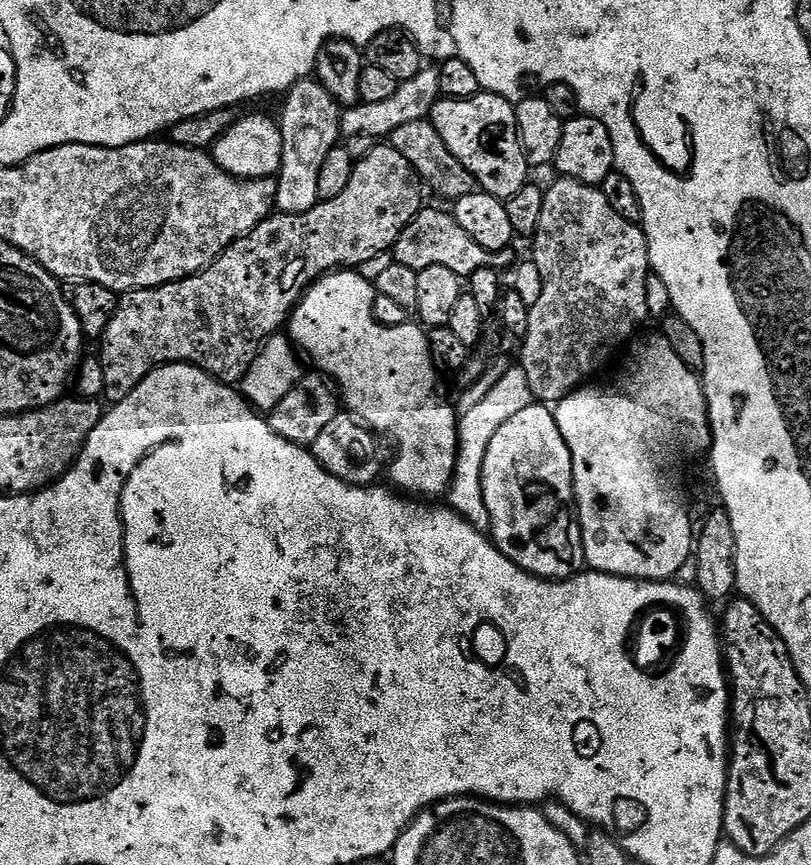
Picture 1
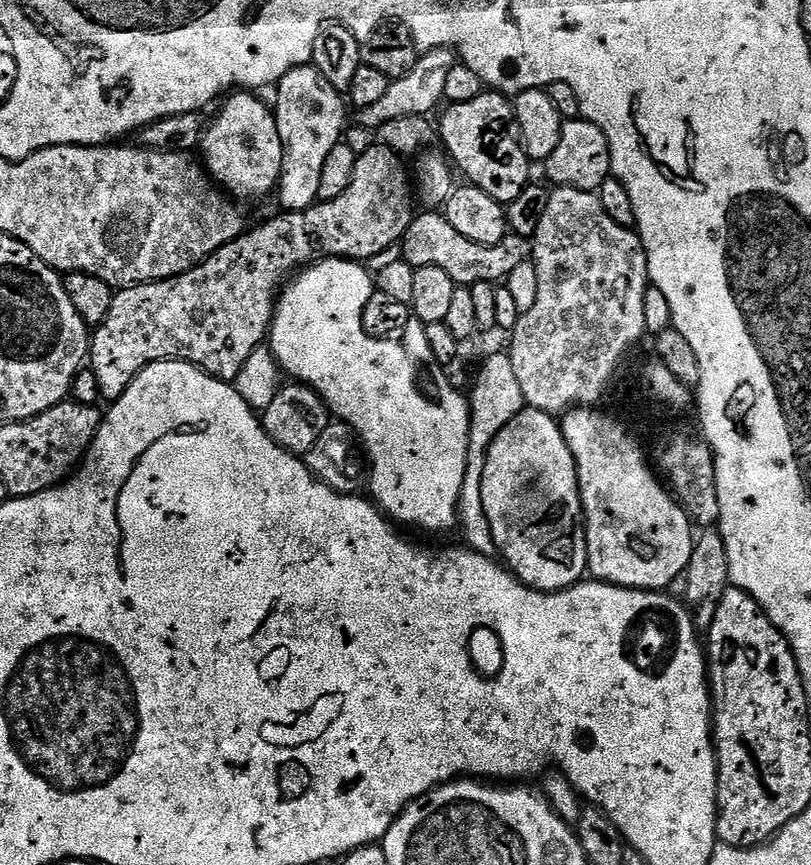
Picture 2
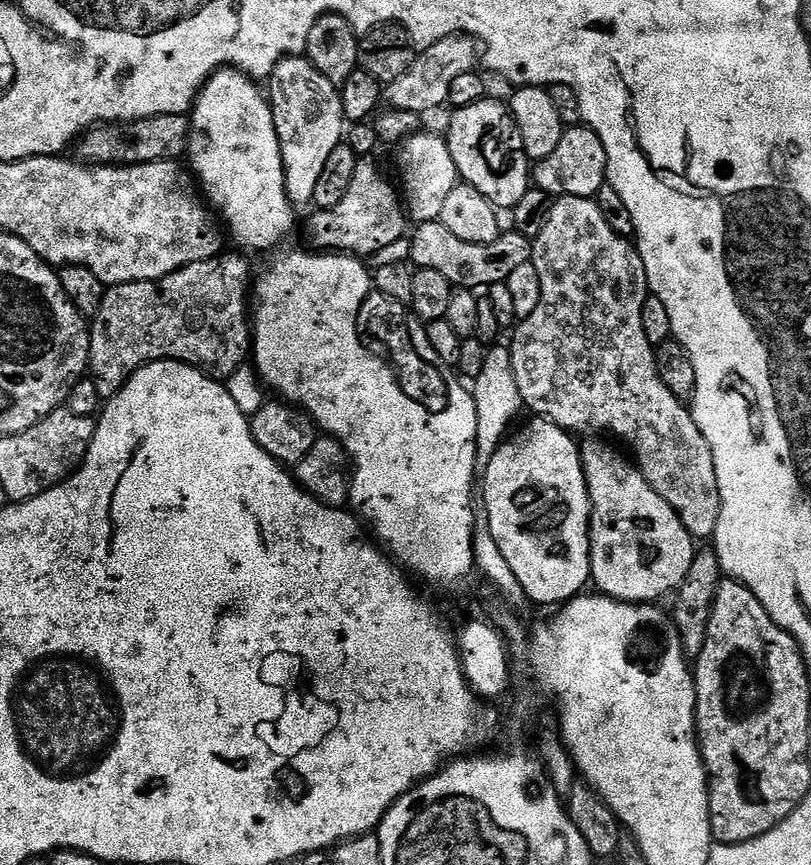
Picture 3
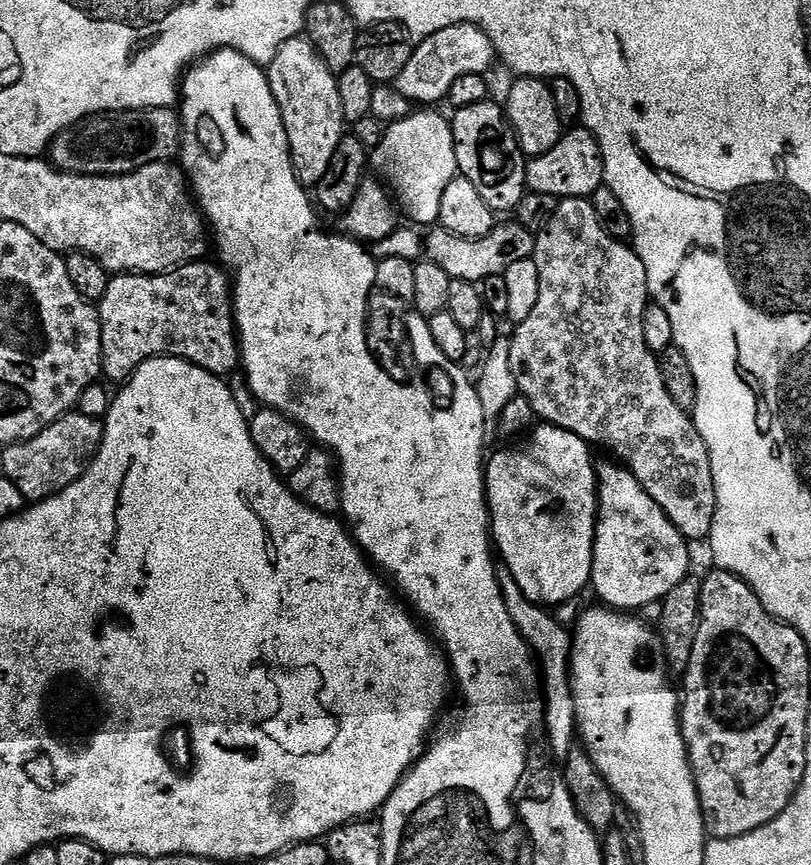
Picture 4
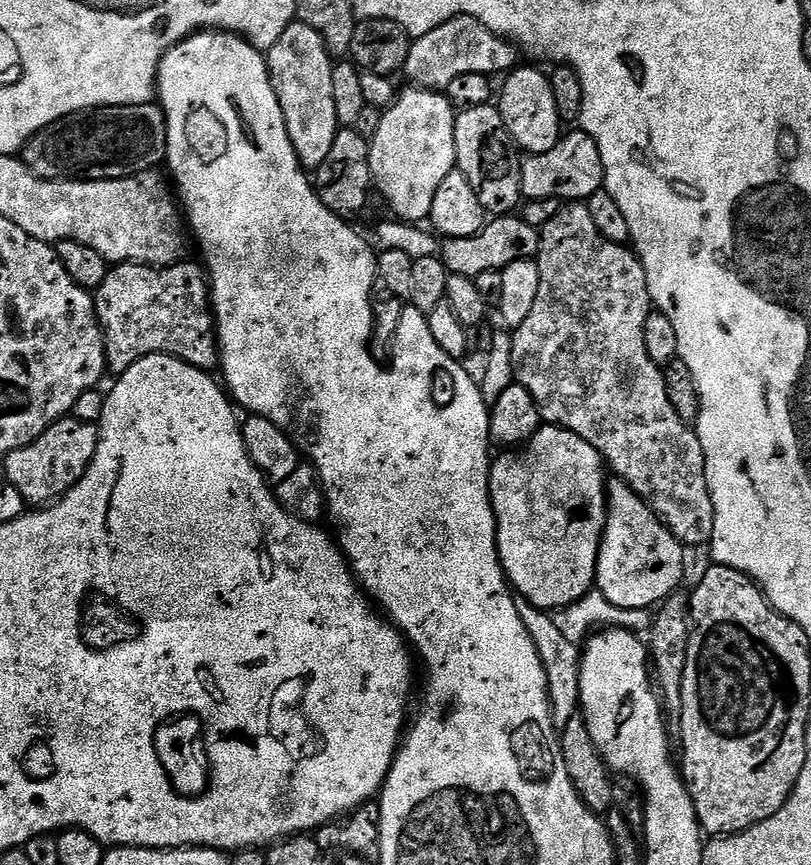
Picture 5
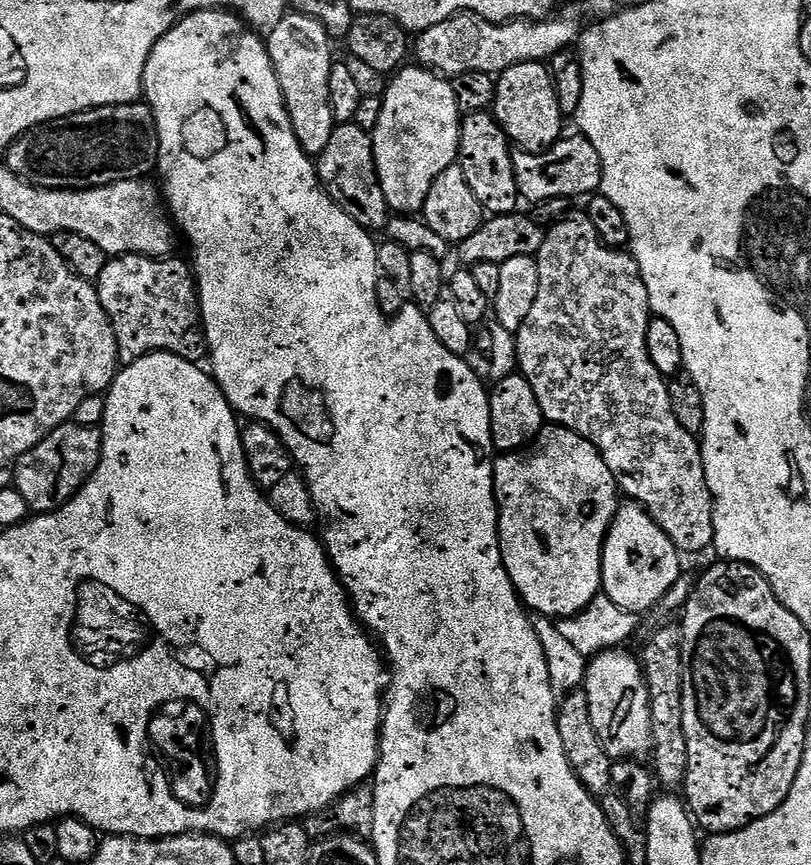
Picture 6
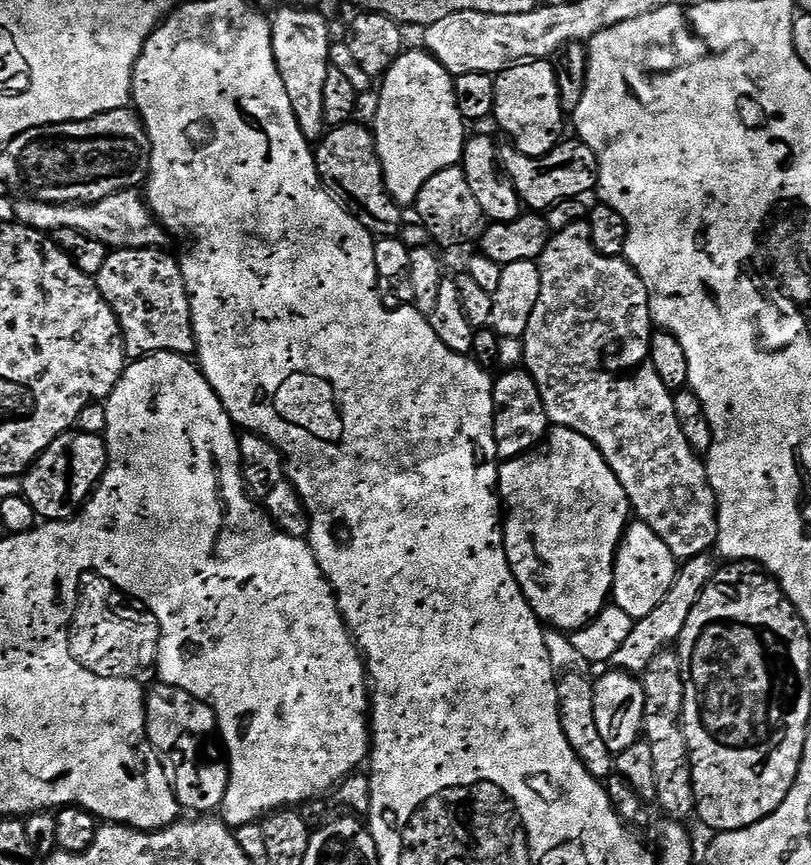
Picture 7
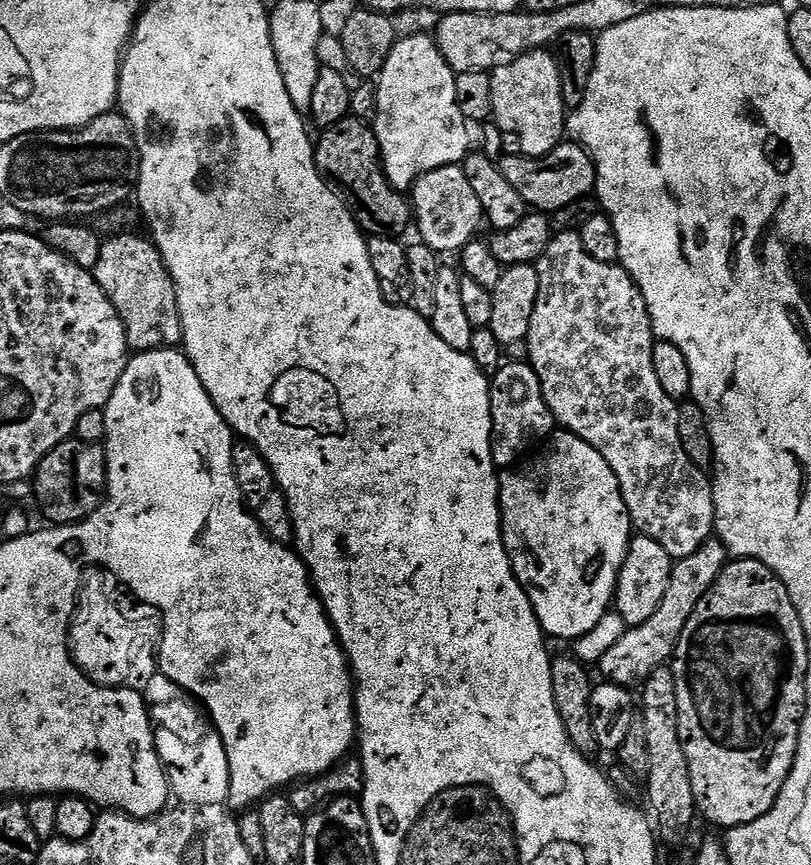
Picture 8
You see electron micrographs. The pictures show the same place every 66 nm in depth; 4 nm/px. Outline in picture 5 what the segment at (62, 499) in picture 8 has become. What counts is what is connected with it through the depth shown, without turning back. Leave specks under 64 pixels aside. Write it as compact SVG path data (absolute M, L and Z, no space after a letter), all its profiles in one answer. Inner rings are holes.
M75 418L58 420L34 442L14 450L2 461L3 479L22 494L25 505L47 506L65 496L84 477L99 441L100 429L95 423Z

